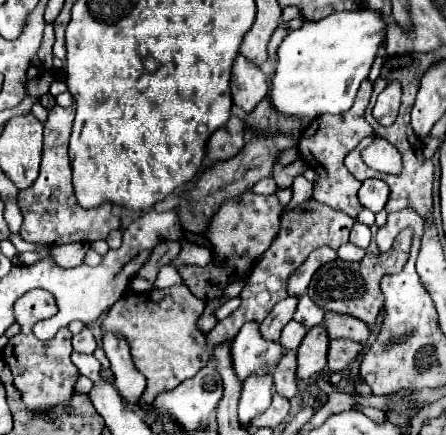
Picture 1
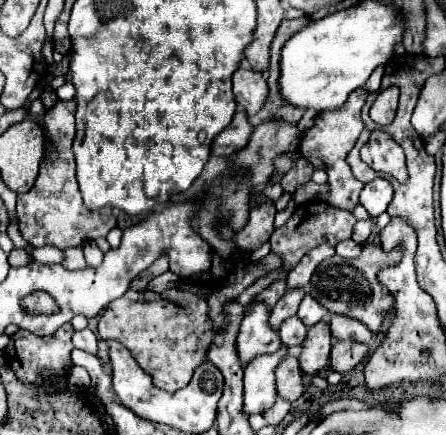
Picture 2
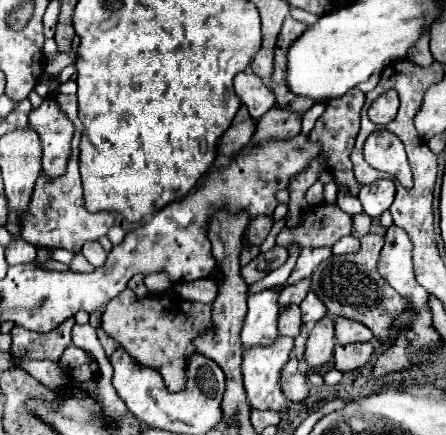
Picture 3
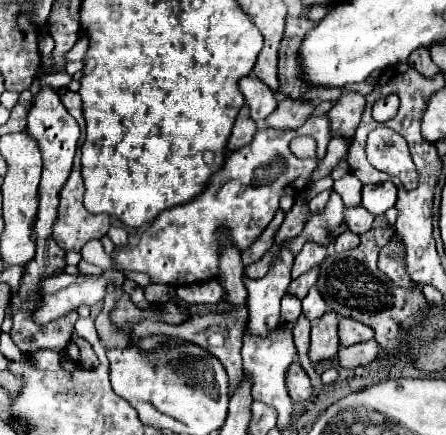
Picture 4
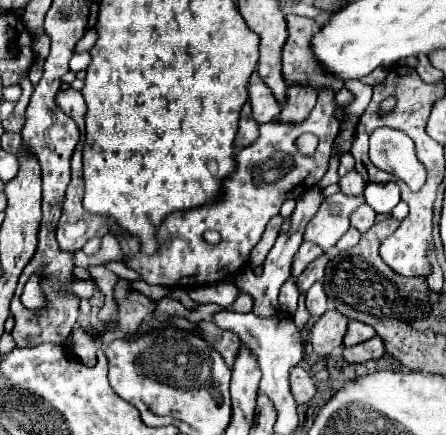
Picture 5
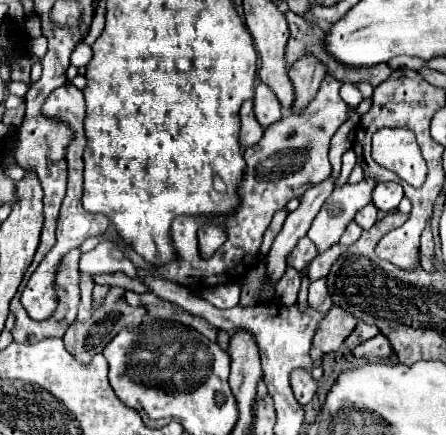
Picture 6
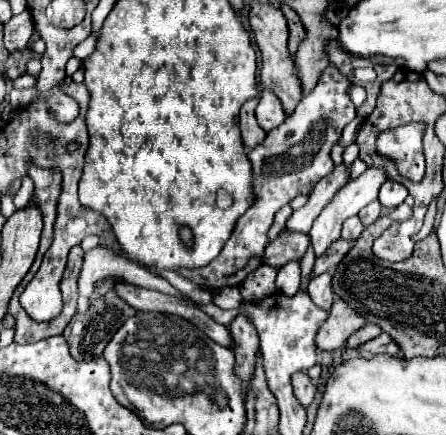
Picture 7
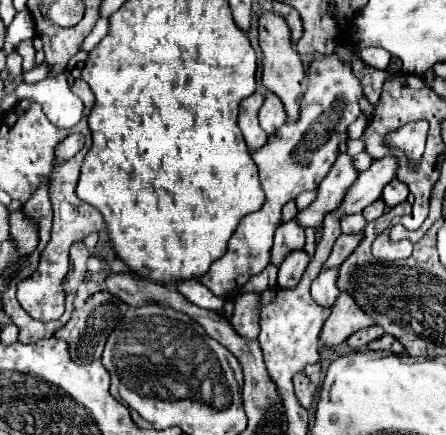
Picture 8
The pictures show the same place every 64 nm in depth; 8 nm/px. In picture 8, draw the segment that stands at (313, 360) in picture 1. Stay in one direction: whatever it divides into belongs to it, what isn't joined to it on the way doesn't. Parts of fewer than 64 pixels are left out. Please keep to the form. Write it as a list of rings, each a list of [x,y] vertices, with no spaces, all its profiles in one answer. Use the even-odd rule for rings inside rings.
[[[340,294],[336,304],[332,306],[332,312],[328,316],[328,320],[324,322],[324,328],[320,332],[320,340],[324,342],[324,346],[338,346],[342,344],[348,336],[352,336],[354,332],[372,326],[372,318],[368,318],[352,300],[352,296],[348,294]]]

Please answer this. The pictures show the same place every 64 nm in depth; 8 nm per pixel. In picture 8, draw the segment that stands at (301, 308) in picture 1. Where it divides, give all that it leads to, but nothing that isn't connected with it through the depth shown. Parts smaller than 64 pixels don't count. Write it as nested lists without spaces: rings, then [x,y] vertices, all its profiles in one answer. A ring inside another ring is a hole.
[[[330,268],[330,270],[322,270],[318,278],[312,282],[310,294],[324,308],[330,308],[340,294],[336,288],[336,276],[338,276],[338,268]]]

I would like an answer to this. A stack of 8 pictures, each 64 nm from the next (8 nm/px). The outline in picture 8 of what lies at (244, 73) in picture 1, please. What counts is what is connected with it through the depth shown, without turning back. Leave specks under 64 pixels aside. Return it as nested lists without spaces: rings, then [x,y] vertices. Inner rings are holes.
[[[272,92],[266,94],[266,100],[258,112],[258,120],[260,120],[260,126],[264,128],[264,132],[268,132],[268,136],[274,134],[286,122],[284,106],[276,94],[272,94]]]

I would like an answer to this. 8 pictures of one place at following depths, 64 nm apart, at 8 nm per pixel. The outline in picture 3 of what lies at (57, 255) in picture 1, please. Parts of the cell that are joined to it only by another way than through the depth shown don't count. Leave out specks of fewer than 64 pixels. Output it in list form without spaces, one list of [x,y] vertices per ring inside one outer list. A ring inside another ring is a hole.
[[[74,252],[74,258],[70,262],[70,270],[76,270],[76,272],[92,272],[94,266],[88,264],[88,260],[82,256],[82,252]]]

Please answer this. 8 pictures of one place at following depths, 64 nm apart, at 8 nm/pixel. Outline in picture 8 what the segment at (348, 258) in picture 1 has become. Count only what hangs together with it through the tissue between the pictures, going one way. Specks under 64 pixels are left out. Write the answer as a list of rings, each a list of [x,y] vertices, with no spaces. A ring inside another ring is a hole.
[[[352,214],[352,216],[344,216],[340,220],[342,224],[342,232],[344,234],[356,234],[356,232],[362,232],[364,226],[366,226],[366,220],[362,214]]]

